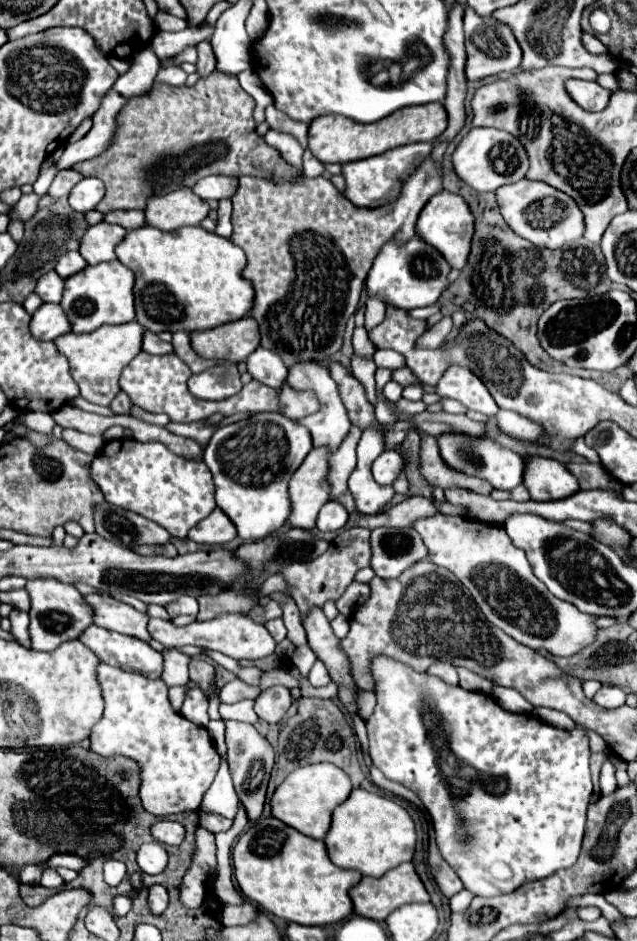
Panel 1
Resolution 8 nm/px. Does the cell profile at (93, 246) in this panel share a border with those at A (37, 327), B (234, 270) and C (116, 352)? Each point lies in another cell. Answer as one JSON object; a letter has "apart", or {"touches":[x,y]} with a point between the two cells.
{"A":"apart","B":{"touches":[119,244]},"C":"apart"}

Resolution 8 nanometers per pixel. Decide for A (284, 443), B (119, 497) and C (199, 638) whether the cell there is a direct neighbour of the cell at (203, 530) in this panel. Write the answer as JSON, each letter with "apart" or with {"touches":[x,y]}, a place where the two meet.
{"A":{"touches":[230,520]},"B":{"touches":[200,520]},"C":"apart"}

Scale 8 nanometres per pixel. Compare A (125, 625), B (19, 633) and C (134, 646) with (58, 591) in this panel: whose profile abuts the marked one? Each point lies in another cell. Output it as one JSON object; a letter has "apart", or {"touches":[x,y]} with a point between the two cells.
{"A":{"touches":[92,608]},"B":{"touches":[28,629]},"C":{"touches":[85,630]}}

